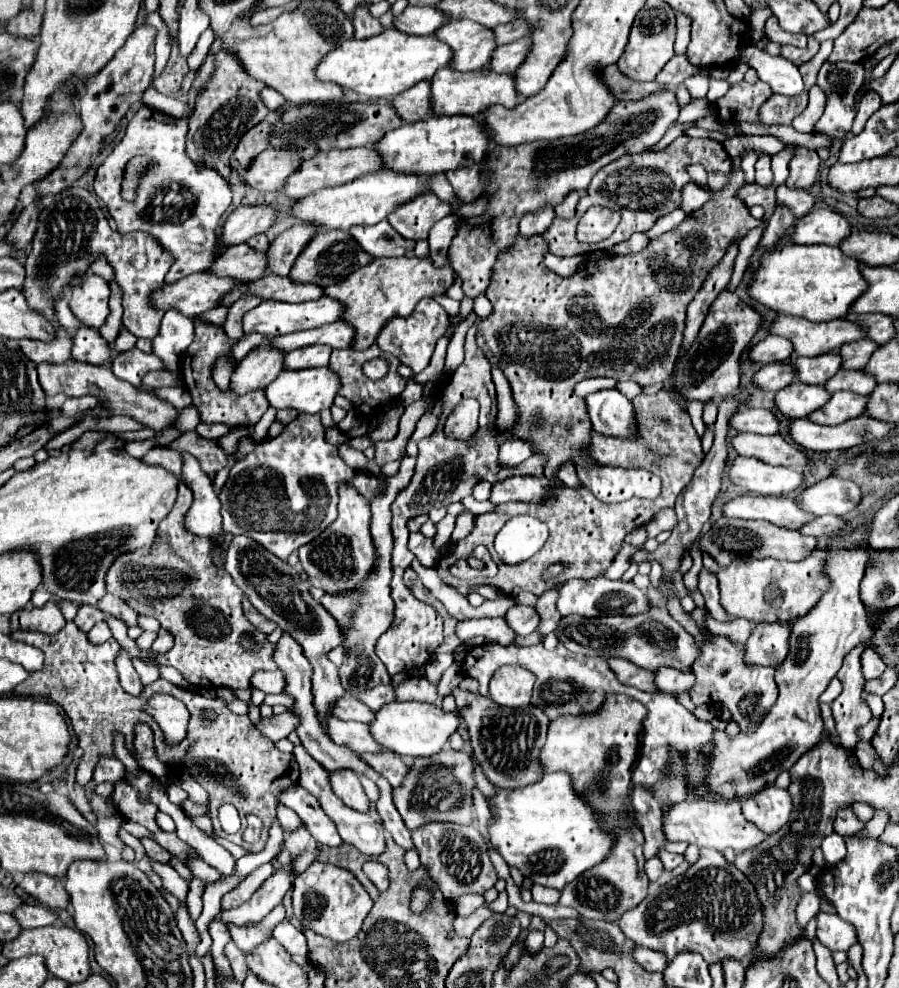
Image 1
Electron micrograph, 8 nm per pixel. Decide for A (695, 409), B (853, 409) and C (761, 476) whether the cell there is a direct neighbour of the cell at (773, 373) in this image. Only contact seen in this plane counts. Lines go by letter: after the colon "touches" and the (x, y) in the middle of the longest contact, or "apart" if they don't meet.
A: apart
B: apart
C: apart

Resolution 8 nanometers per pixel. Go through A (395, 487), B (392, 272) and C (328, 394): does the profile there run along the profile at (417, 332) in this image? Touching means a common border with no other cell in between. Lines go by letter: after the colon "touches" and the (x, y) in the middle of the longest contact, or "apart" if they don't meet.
A: apart
B: touches (400, 316)
C: apart

